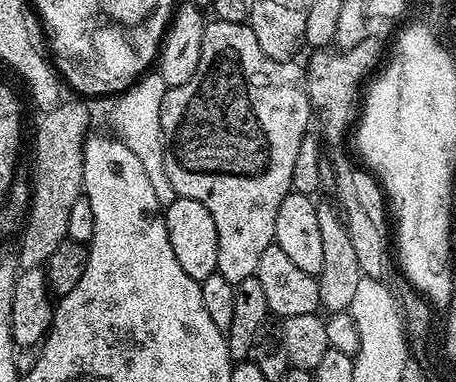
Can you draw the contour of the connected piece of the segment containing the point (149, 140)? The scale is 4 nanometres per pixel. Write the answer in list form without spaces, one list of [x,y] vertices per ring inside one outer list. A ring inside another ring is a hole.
[[[158,73],[144,74],[114,100],[115,108],[111,111],[114,138],[129,145],[129,149],[133,149],[134,155],[141,160],[141,166],[145,168],[160,205],[172,203],[177,198],[173,185],[169,185],[169,177],[165,174],[165,153],[161,133],[161,105],[167,89],[167,83]]]

